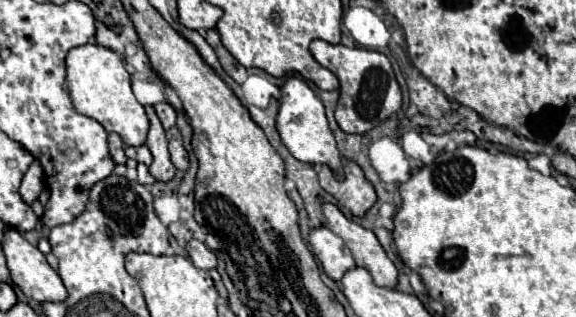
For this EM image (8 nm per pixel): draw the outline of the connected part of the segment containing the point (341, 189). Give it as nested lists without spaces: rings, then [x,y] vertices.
[[[345,162],[343,166],[345,170],[345,178],[343,180],[335,180],[333,172],[329,170],[329,166],[321,164],[319,168],[319,184],[343,206],[347,208],[353,216],[363,216],[377,200],[375,190],[371,186],[371,182],[365,178],[363,170],[355,164],[355,162]]]

